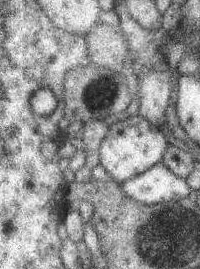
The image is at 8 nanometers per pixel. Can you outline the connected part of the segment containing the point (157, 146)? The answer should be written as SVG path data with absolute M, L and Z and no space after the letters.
M140 113L138 116L131 116L127 120L117 122L112 126L101 147L101 163L114 180L123 184L164 162L170 146L171 144L168 137L164 135L164 131Z

